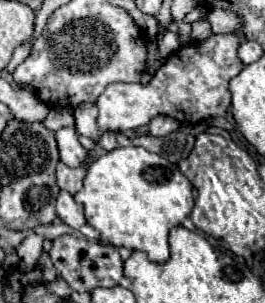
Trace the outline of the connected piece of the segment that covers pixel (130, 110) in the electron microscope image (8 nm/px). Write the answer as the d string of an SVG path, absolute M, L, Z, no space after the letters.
M214 34L204 42L184 44L154 74L150 84L110 84L98 98L98 126L124 132L148 124L154 116L170 116L180 124L198 124L224 116L230 108L228 82L244 68L238 58L238 34Z

